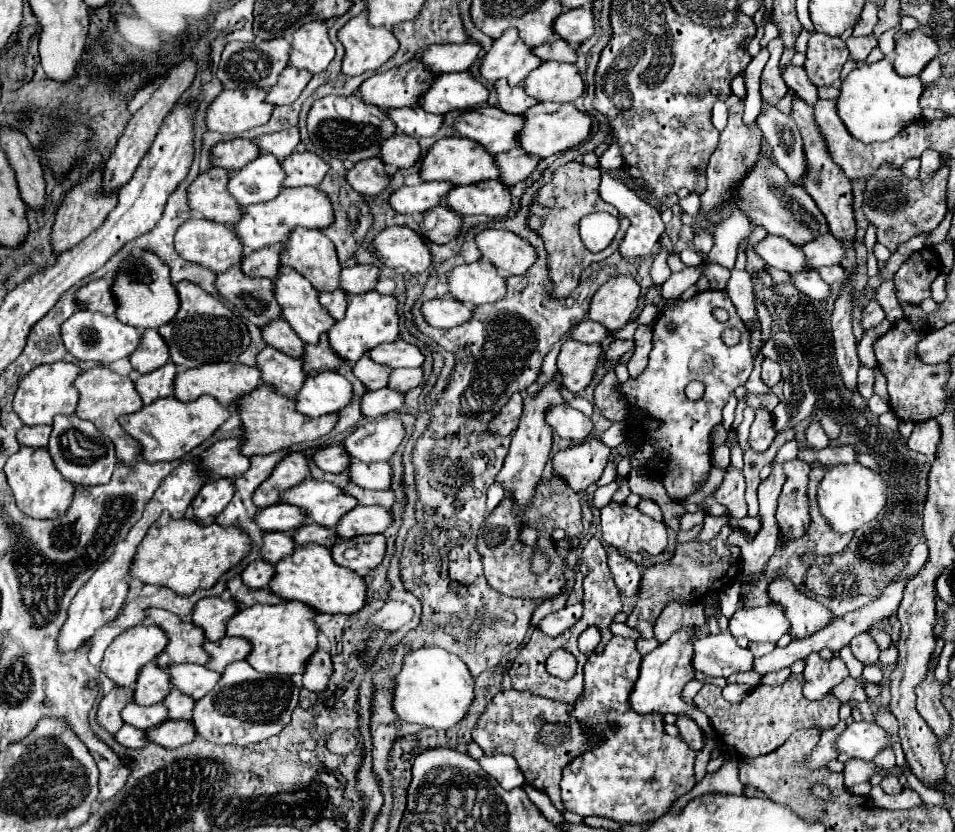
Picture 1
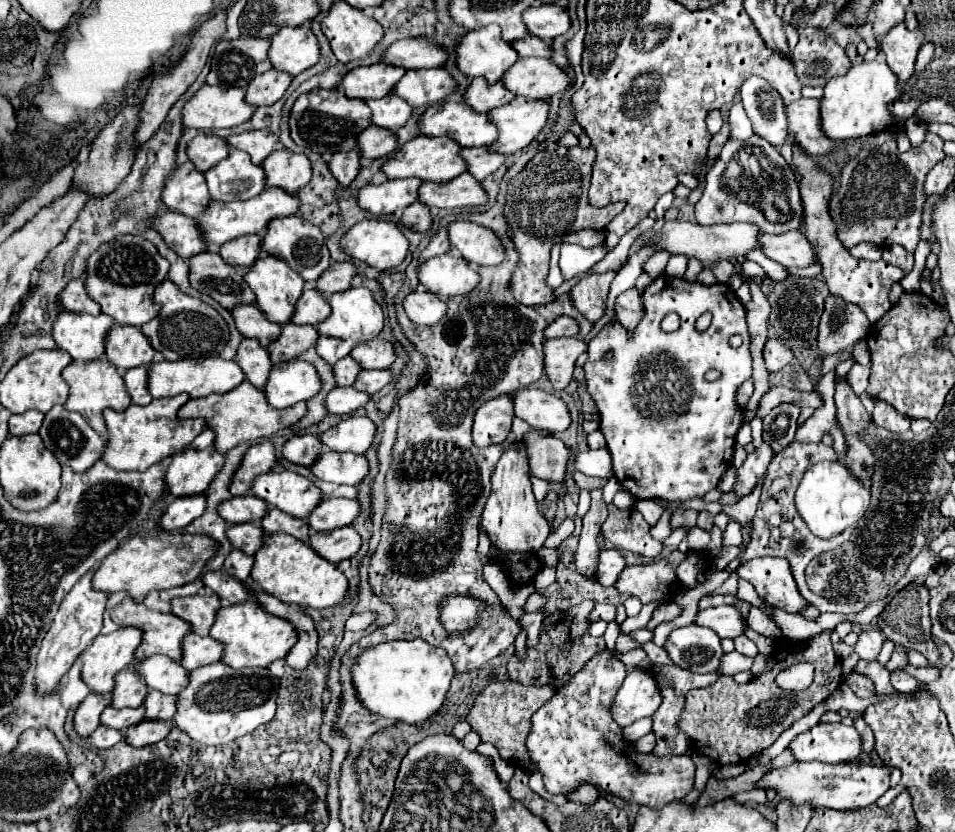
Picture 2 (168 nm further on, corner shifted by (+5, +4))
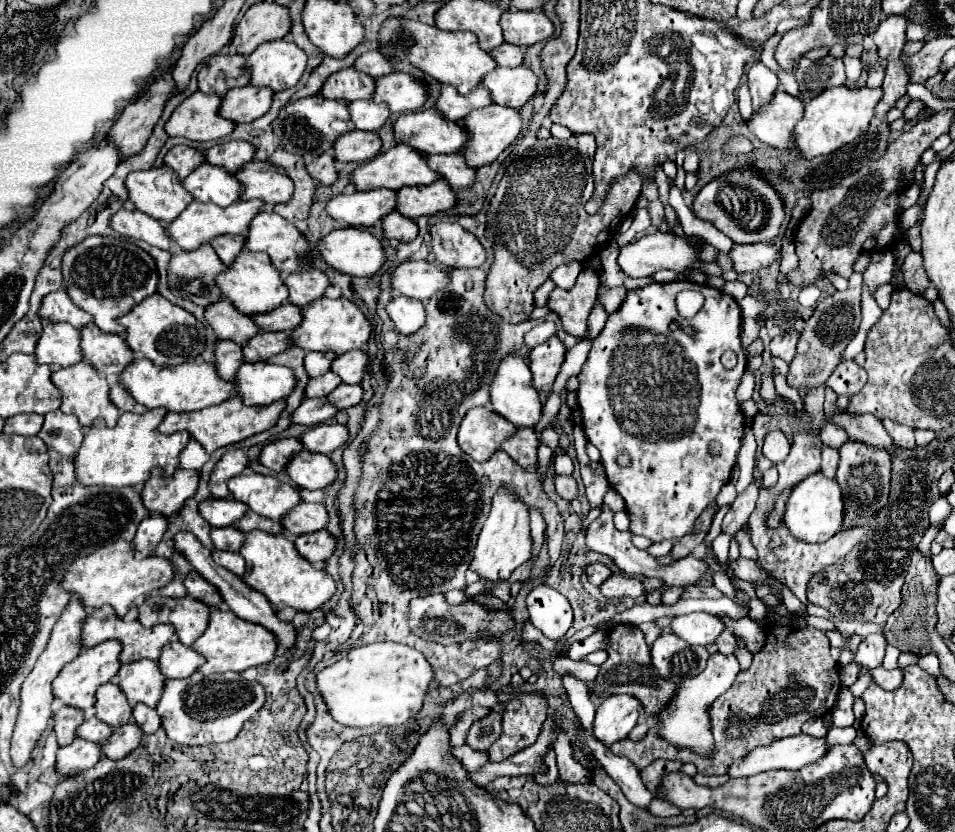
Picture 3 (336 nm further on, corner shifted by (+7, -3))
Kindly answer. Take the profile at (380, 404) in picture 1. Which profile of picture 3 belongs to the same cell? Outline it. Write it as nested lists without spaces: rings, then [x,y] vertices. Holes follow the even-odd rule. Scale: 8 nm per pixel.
[[[312,398],[312,400],[302,400],[302,404],[294,410],[292,414],[292,424],[302,424],[302,426],[316,426],[320,422],[330,420],[338,410],[326,400],[326,398]]]

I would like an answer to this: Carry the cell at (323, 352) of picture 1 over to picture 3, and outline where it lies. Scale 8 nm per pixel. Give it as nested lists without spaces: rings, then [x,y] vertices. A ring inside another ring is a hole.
[[[258,332],[248,340],[242,348],[246,362],[264,362],[272,354],[280,354],[292,346],[290,336],[286,332]]]

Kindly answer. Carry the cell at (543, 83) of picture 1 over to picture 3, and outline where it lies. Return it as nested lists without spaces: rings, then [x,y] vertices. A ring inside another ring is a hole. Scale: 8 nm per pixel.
[[[524,66],[516,68],[494,68],[480,82],[490,92],[494,104],[520,108],[536,94],[536,76]]]

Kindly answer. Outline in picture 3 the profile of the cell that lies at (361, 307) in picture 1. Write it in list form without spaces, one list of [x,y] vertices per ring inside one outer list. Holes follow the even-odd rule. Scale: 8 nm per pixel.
[[[320,298],[308,304],[306,308],[302,308],[302,324],[298,324],[298,328],[294,328],[290,336],[292,336],[292,344],[308,352],[304,356],[304,368],[308,376],[314,378],[328,372],[336,354],[344,354],[354,348],[364,348],[364,344],[370,338],[370,330],[372,330],[372,324],[364,318],[360,308],[348,298],[336,298],[336,300]]]

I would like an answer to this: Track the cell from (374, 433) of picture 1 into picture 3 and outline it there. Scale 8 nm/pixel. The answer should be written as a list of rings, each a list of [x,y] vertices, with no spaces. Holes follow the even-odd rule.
[[[318,424],[300,436],[302,446],[308,452],[316,454],[330,454],[338,446],[348,442],[348,428],[340,424]]]

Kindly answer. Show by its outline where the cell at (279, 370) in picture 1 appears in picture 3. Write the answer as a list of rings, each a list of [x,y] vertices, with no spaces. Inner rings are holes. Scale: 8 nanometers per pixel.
[[[218,340],[216,342],[216,348],[214,348],[214,354],[216,354],[216,372],[222,380],[232,380],[236,370],[240,368],[240,364],[244,362],[242,360],[242,348],[238,344],[232,344],[232,340]]]

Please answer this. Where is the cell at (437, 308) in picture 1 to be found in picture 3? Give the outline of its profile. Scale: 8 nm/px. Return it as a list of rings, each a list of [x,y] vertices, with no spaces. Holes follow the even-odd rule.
[[[394,296],[386,306],[388,316],[392,318],[396,330],[400,334],[412,334],[424,326],[424,306],[420,300],[412,300],[406,296]]]

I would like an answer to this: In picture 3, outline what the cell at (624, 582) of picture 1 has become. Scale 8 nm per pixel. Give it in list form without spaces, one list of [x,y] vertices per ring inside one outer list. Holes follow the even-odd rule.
[[[588,564],[588,566],[586,566],[586,576],[588,576],[590,584],[602,586],[602,582],[604,582],[608,576],[612,576],[612,572],[610,572],[610,568],[608,568],[606,564]]]

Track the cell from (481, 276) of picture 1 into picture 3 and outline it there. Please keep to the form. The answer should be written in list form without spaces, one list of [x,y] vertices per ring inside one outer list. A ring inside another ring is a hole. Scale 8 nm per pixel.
[[[406,260],[390,274],[392,290],[420,302],[426,302],[438,288],[444,288],[446,284],[446,270],[426,260]]]

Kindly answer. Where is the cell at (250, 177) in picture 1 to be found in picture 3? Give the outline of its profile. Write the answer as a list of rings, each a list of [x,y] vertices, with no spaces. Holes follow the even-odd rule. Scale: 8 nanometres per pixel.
[[[200,164],[190,176],[182,180],[184,188],[194,200],[214,202],[218,206],[230,206],[240,198],[240,182],[220,166]]]

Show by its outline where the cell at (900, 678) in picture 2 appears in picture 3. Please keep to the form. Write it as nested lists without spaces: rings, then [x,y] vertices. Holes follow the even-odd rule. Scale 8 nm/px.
[[[876,668],[876,670],[872,670],[872,678],[874,678],[874,682],[880,686],[880,688],[884,688],[884,690],[894,690],[894,688],[898,688],[900,686],[900,682],[902,682],[902,670],[900,668],[896,668],[896,670],[886,670],[886,668]]]

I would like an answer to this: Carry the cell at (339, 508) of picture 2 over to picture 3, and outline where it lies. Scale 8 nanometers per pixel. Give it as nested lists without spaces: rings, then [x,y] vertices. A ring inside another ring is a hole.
[[[300,502],[280,522],[284,524],[286,534],[300,536],[300,534],[306,534],[306,532],[316,532],[320,528],[326,528],[328,512],[326,512],[326,508],[322,504],[306,504],[306,502]]]

